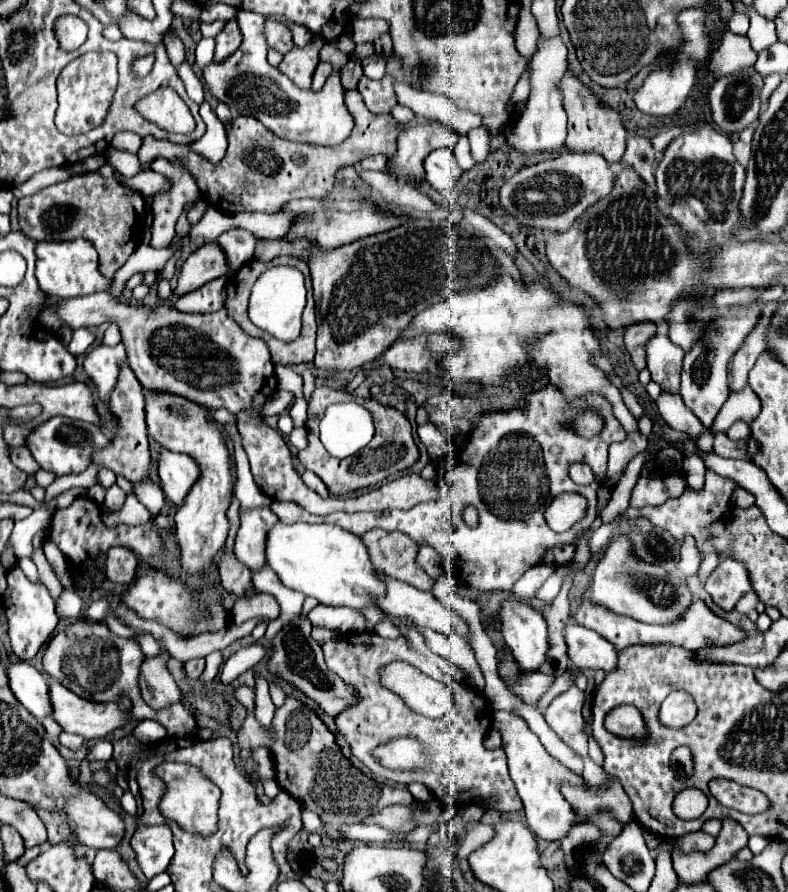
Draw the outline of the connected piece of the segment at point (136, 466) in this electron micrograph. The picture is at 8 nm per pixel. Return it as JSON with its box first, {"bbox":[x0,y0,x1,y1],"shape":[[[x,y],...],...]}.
{"bbox":[91,362,151,482],"shape":[[[127,362],[119,364],[119,376],[117,384],[109,396],[109,412],[117,420],[117,430],[115,436],[111,438],[109,446],[95,450],[91,456],[93,466],[103,466],[113,470],[115,474],[123,474],[127,480],[135,482],[149,474],[151,466],[151,456],[149,456],[149,440],[145,434],[145,412],[143,412],[143,386],[137,382],[133,370],[127,366]]]}

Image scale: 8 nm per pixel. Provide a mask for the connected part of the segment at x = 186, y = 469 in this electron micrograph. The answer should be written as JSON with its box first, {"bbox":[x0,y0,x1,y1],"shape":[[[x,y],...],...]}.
{"bbox":[157,450,199,506],"shape":[[[161,450],[157,460],[157,472],[165,496],[175,506],[183,504],[183,498],[199,476],[199,468],[191,456],[171,450]]]}

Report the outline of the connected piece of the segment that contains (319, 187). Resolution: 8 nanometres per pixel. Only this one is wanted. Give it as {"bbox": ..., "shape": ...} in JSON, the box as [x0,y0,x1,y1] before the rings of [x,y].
{"bbox":[139,92,397,214],"shape":[[[345,92],[345,106],[355,120],[353,132],[337,146],[315,146],[307,142],[291,142],[277,138],[261,122],[251,120],[251,116],[235,116],[231,128],[227,130],[227,152],[221,162],[213,164],[205,156],[189,150],[187,144],[173,144],[169,140],[157,140],[153,136],[143,138],[139,150],[139,160],[143,164],[155,158],[183,158],[185,166],[197,176],[201,186],[201,196],[225,214],[237,212],[277,212],[289,200],[315,196],[327,196],[337,180],[337,172],[343,166],[353,166],[371,154],[385,154],[388,158],[397,152],[397,126],[389,114],[373,114],[363,102],[359,92]]]}

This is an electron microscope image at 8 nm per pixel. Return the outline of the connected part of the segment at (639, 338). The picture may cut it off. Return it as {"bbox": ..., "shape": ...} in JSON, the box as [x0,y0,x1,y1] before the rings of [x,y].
{"bbox":[625,322,657,370],"shape":[[[637,322],[629,328],[625,328],[625,346],[627,352],[631,354],[631,360],[637,370],[643,370],[647,366],[647,356],[645,356],[645,346],[649,338],[657,334],[657,324],[655,322]]]}

